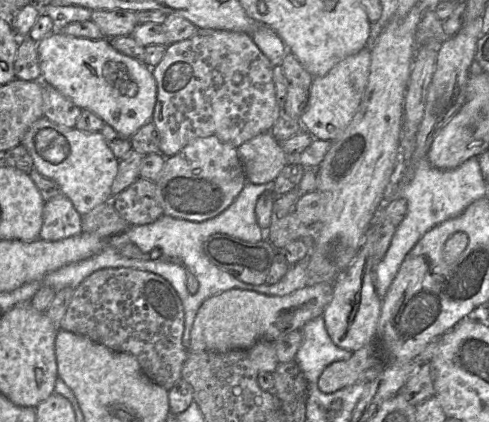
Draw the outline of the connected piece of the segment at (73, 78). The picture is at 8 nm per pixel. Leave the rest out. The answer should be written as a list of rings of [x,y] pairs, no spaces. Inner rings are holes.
[[[54,31],[38,42],[38,54],[43,83],[58,90],[80,109],[93,112],[124,137],[131,139],[140,127],[152,120],[157,86],[151,68],[114,49],[105,37],[91,40]]]

